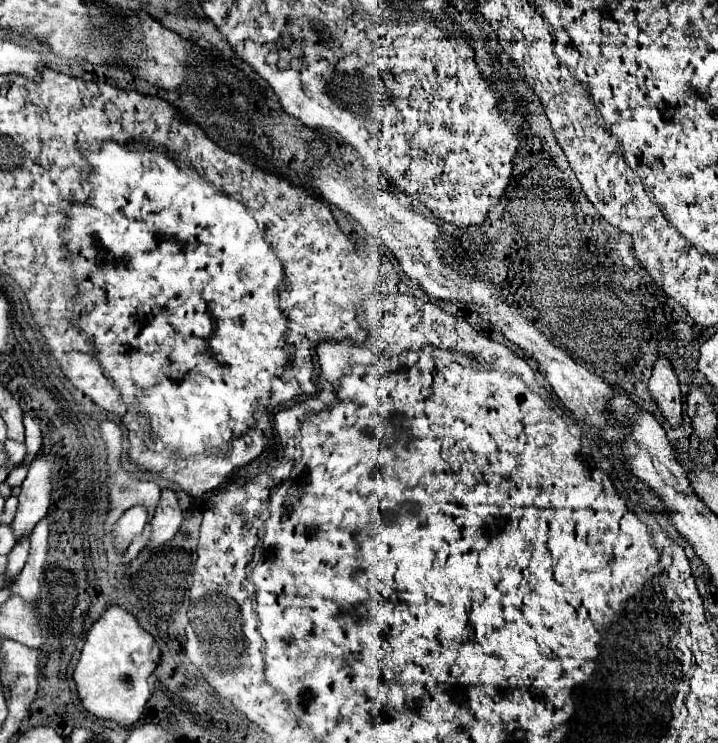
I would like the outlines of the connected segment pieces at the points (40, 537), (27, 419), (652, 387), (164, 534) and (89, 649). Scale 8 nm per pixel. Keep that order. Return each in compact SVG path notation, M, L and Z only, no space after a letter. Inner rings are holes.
M47 518L41 520L31 538L29 538L29 558L25 562L25 568L21 570L17 582L11 586L13 594L21 596L25 602L37 602L39 598L39 580L43 576L43 568L45 568L45 560L47 560L47 552L49 552L49 522Z
M31 414L23 416L23 424L25 424L25 444L27 444L27 454L21 460L21 466L29 466L33 462L33 458L39 454L41 450L41 430L35 422L35 418Z
M667 358L657 360L653 376L649 380L649 394L653 396L653 402L657 404L667 424L677 428L681 424L681 392L677 374L673 372L671 362Z
M163 490L161 500L155 510L155 516L151 518L151 538L147 542L149 550L155 550L163 544L167 544L179 530L183 522L183 510L179 506L179 500L175 498L173 490ZM161 506L161 510L159 510Z
M119 606L107 608L105 614L91 626L73 672L83 708L97 718L113 720L119 726L133 726L151 698L151 686L147 680L157 662L159 648L153 636L145 632L127 610Z

